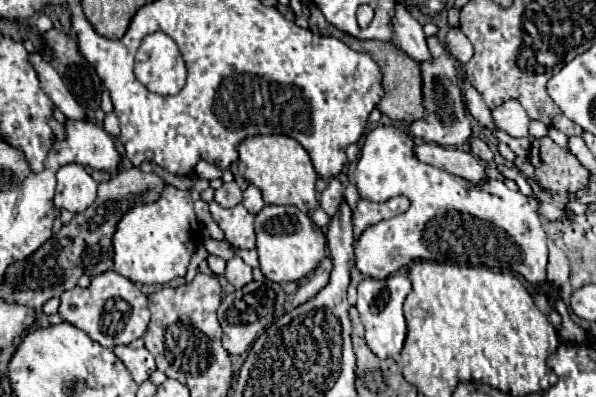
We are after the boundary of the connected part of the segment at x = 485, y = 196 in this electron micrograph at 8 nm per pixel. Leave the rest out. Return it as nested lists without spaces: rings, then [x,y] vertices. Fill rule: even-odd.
[[[379,126],[365,136],[365,144],[357,162],[355,184],[363,200],[385,202],[399,194],[411,200],[411,208],[405,214],[391,220],[381,220],[361,234],[359,242],[355,244],[355,266],[363,276],[387,278],[389,274],[407,266],[411,260],[435,260],[487,268],[503,266],[503,262],[513,262],[511,268],[529,282],[543,282],[547,278],[547,236],[537,212],[539,202],[531,196],[509,190],[501,180],[485,178],[485,182],[479,186],[441,168],[419,162],[413,156],[413,140],[405,130],[397,130],[395,126]]]

